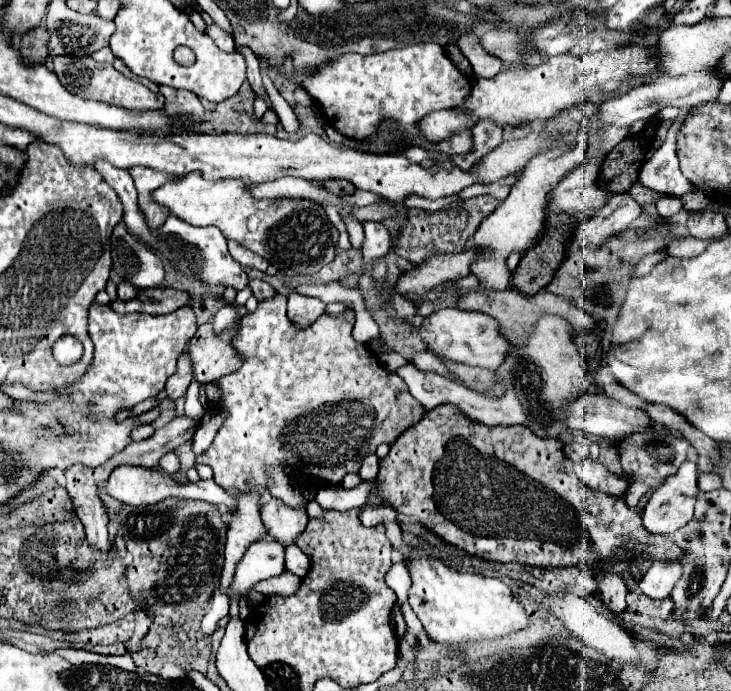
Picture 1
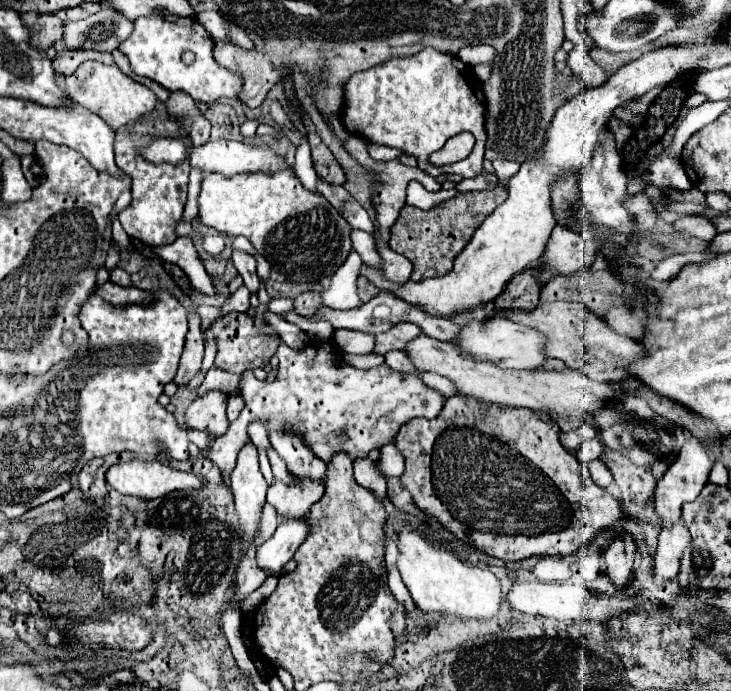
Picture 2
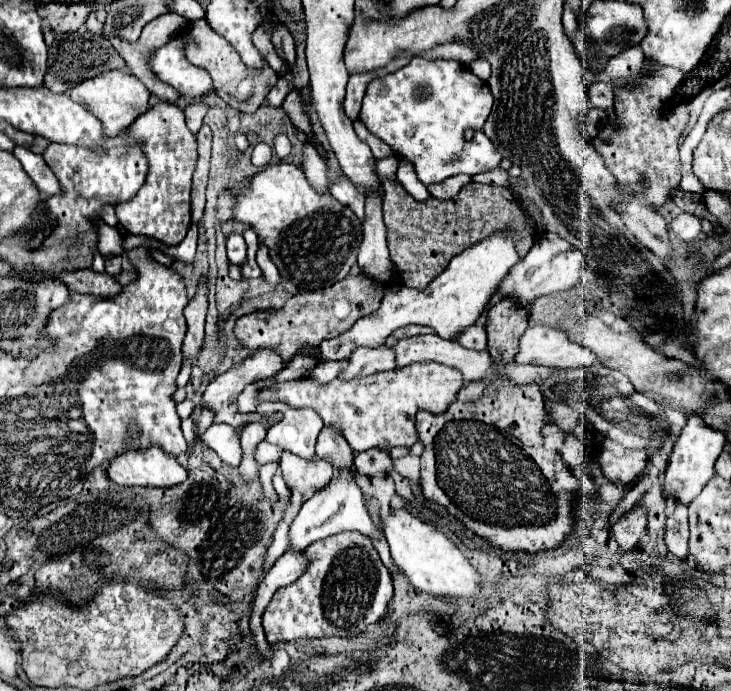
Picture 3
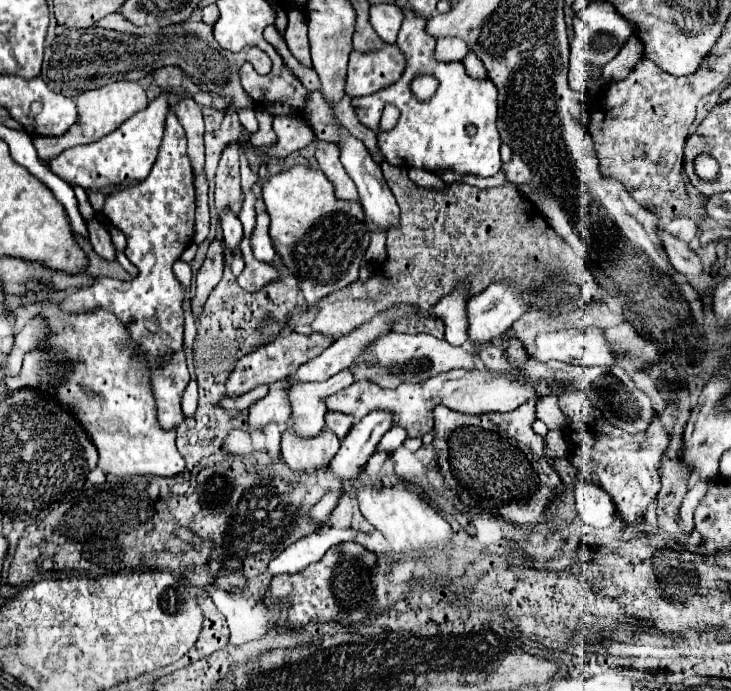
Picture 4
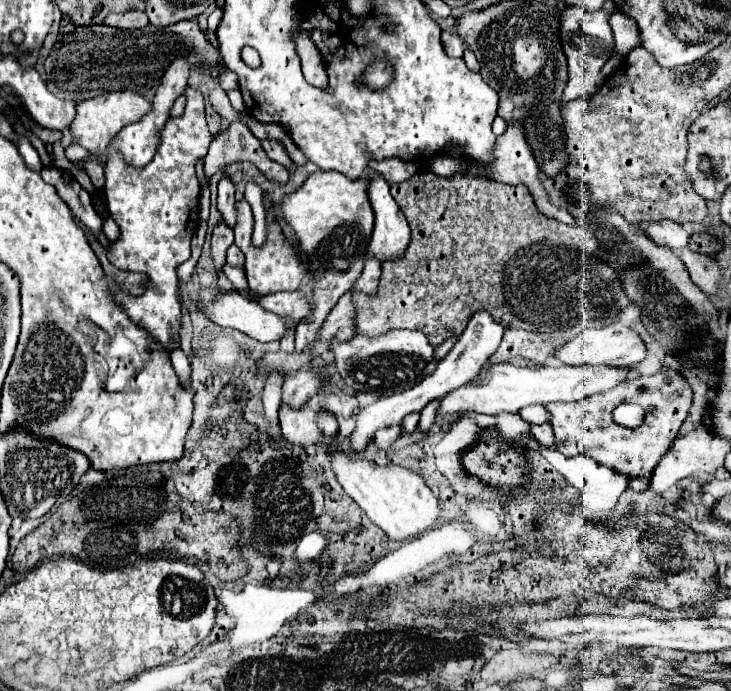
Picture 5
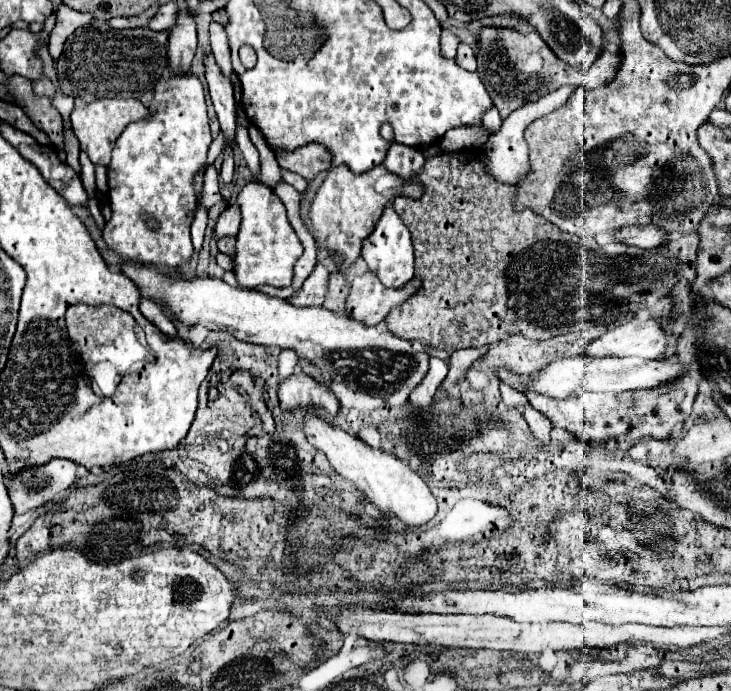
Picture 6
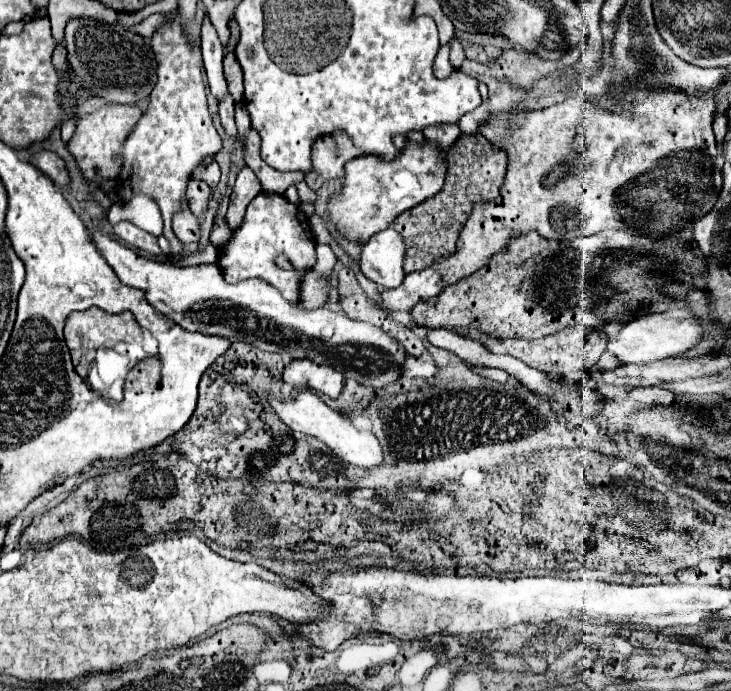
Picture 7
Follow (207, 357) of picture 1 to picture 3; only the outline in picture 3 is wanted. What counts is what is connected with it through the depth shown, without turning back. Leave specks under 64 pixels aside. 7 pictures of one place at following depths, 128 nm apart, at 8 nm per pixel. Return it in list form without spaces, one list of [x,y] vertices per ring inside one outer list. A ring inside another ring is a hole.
[[[348,274],[344,280],[328,288],[300,292],[292,296],[280,310],[252,312],[252,314],[240,316],[234,324],[234,336],[250,352],[268,348],[280,354],[284,362],[288,362],[302,344],[318,346],[326,338],[336,338],[344,334],[348,328],[352,328],[352,324],[360,320],[364,314],[378,310],[384,292],[386,292],[386,284],[380,284],[364,274],[358,274],[358,276]]]

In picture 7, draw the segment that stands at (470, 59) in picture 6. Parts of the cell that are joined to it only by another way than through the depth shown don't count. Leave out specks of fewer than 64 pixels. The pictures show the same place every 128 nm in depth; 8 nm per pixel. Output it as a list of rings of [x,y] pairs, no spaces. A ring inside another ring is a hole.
[[[454,38],[454,40],[452,40],[452,50],[450,50],[450,62],[452,62],[452,66],[454,66],[454,68],[458,68],[464,60],[466,60],[464,48],[462,48],[462,44]]]

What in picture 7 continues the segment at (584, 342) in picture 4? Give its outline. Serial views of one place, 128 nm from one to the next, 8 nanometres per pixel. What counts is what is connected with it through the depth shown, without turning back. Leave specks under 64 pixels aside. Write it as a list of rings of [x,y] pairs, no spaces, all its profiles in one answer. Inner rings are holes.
[[[674,308],[660,314],[648,314],[640,316],[632,322],[628,322],[620,332],[612,334],[608,338],[606,350],[612,352],[620,362],[654,362],[670,356],[678,356],[690,348],[694,348],[702,336],[704,336],[704,324],[702,320],[692,318],[692,314],[686,308]]]

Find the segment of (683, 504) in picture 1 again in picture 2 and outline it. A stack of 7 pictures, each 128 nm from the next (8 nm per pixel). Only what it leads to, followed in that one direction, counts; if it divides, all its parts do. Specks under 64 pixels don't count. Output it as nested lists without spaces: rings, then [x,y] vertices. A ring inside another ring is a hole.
[[[688,438],[686,444],[680,450],[676,462],[666,470],[664,478],[658,482],[656,492],[654,492],[656,514],[666,526],[672,526],[672,524],[676,524],[676,520],[680,520],[680,508],[682,508],[684,502],[692,502],[692,500],[698,498],[698,494],[702,492],[702,488],[708,480],[710,468],[712,468],[712,460],[708,456],[706,444],[698,438]]]

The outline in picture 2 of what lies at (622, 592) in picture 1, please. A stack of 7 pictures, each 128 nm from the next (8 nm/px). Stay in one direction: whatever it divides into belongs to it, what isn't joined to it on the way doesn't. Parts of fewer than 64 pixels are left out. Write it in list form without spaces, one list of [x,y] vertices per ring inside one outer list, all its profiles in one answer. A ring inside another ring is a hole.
[[[620,536],[612,540],[608,546],[604,560],[606,560],[606,576],[618,590],[626,590],[632,578],[632,564],[636,558],[636,546],[630,536]]]

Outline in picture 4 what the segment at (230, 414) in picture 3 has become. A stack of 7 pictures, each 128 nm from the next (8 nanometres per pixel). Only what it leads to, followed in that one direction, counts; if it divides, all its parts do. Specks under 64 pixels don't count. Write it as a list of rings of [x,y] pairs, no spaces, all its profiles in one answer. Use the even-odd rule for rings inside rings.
[[[286,334],[286,336],[278,336],[278,340],[260,346],[258,350],[242,356],[236,362],[236,368],[230,372],[228,380],[226,380],[226,392],[230,398],[238,398],[246,392],[250,392],[252,388],[256,388],[258,384],[266,384],[266,382],[280,382],[288,376],[292,376],[292,372],[296,372],[296,368],[300,368],[304,362],[316,358],[320,352],[324,352],[328,346],[332,344],[332,338],[320,336],[320,334],[312,334],[312,336],[300,336],[300,334]]]

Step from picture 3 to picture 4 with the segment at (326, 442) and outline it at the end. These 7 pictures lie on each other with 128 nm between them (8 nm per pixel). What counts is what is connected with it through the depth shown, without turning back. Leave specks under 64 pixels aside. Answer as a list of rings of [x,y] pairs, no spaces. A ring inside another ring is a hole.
[[[326,412],[326,430],[334,432],[338,440],[344,440],[344,436],[352,428],[352,418],[348,414],[338,414],[338,412]]]

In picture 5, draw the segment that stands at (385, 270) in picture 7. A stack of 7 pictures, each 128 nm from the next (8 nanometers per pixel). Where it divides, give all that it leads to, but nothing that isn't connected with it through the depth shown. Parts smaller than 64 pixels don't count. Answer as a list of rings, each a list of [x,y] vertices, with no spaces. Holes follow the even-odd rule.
[[[374,170],[364,176],[368,182],[368,200],[374,210],[374,232],[370,240],[370,254],[374,258],[388,260],[400,256],[410,242],[410,228],[400,212],[400,206],[390,194],[388,182]]]

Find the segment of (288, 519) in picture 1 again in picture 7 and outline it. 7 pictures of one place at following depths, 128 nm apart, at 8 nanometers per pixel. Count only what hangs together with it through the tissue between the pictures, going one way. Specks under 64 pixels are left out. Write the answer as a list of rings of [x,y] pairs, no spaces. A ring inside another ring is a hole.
[[[294,360],[288,368],[284,368],[282,380],[292,388],[310,388],[336,400],[342,390],[344,378],[330,366],[320,366],[312,360]]]

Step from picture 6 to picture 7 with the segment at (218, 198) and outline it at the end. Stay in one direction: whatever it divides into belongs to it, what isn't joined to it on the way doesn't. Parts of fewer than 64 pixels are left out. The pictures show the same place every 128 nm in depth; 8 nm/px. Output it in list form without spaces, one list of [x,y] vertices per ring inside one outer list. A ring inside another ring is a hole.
[[[216,161],[212,162],[212,164],[206,168],[198,166],[192,174],[192,178],[198,178],[199,180],[204,180],[207,184],[210,184],[210,188],[212,188],[212,190],[214,190],[214,188],[218,185],[220,176],[220,167]]]

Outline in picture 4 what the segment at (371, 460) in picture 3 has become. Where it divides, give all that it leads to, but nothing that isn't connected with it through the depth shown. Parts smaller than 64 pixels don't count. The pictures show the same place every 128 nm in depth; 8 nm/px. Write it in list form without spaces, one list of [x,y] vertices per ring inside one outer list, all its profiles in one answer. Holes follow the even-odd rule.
[[[392,426],[384,436],[382,436],[382,440],[380,440],[380,444],[378,444],[378,452],[386,452],[386,454],[392,454],[392,452],[396,452],[400,446],[402,446],[402,442],[406,440],[406,432],[404,432],[404,428],[398,428],[398,426]]]

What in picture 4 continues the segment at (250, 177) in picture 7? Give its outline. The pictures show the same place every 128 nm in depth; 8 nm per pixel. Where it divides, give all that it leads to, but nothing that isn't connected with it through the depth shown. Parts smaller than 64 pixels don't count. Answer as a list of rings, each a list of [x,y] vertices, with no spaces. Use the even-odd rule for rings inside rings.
[[[214,240],[208,248],[208,256],[206,256],[202,268],[196,274],[196,296],[192,298],[194,318],[200,316],[200,312],[204,310],[204,300],[208,300],[210,292],[220,282],[222,264],[224,264],[224,244],[220,240]]]

